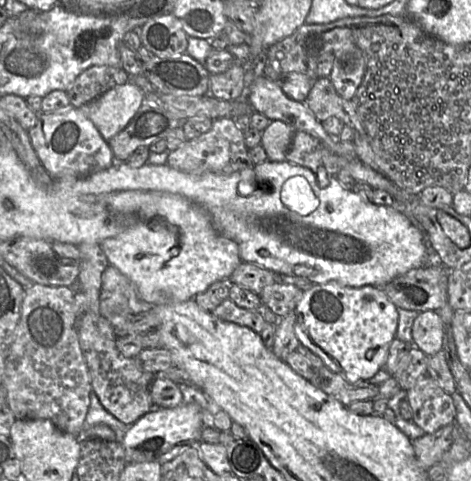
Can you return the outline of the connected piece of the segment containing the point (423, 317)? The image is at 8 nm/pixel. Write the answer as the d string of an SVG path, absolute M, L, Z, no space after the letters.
M437 311L419 312L412 326L413 345L427 356L442 351L444 342L444 324Z

